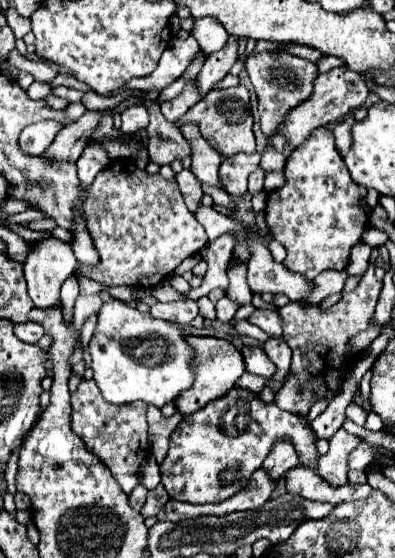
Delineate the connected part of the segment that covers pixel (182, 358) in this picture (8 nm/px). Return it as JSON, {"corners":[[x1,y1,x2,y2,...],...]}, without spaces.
{"corners":[[99,293,105,303,99,311,99,321,91,337,91,367,95,383,109,403,145,401,155,407,163,407,177,399,193,385,195,351,187,343,187,333,169,321,153,319,149,313,141,313,135,307,125,305,109,293]]}

